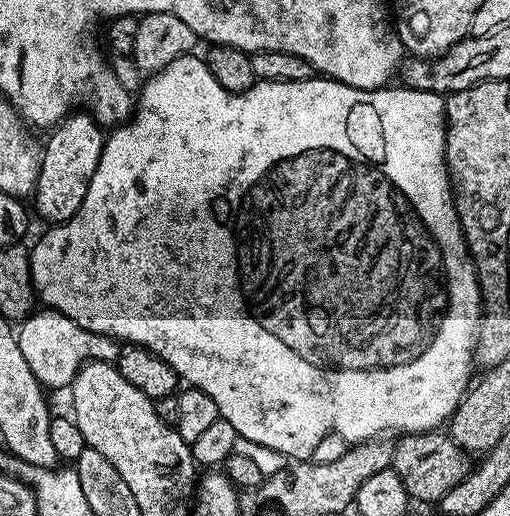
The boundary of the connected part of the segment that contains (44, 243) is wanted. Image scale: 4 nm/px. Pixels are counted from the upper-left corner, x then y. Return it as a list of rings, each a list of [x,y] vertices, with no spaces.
[[[190,53],[190,54],[184,54],[184,55],[183,55],[183,57],[182,57],[182,58],[178,58],[178,59],[177,59],[177,60],[173,60],[173,61],[172,61],[172,62],[171,62],[171,63],[169,63],[169,64],[168,64],[168,65],[167,65],[167,66],[166,66],[166,68],[165,68],[165,69],[164,69],[164,70],[158,70],[158,71],[157,71],[157,72],[156,72],[156,73],[155,73],[155,74],[153,74],[153,75],[150,75],[150,77],[148,77],[148,78],[147,78],[147,79],[146,79],[146,81],[147,81],[147,83],[145,83],[145,84],[144,84],[144,86],[143,86],[143,95],[141,95],[141,96],[140,96],[140,98],[139,98],[139,95],[138,95],[138,98],[137,98],[137,102],[138,102],[138,105],[139,105],[139,102],[140,102],[140,104],[141,104],[141,105],[143,105],[143,107],[141,107],[141,108],[140,108],[140,110],[139,110],[139,107],[138,107],[138,109],[136,109],[136,110],[135,110],[135,111],[134,111],[134,113],[132,113],[132,116],[131,116],[131,120],[130,120],[130,121],[129,121],[129,122],[125,122],[125,123],[122,123],[122,124],[120,124],[120,125],[118,125],[118,126],[116,126],[116,127],[114,127],[114,129],[112,129],[112,130],[111,130],[111,131],[110,131],[110,133],[111,133],[111,134],[110,134],[110,133],[108,133],[108,134],[107,134],[107,135],[106,135],[106,137],[104,137],[104,140],[103,140],[103,151],[102,151],[102,152],[101,152],[101,160],[100,160],[100,161],[99,161],[99,163],[98,163],[98,164],[97,164],[97,172],[93,172],[93,180],[92,180],[92,181],[91,181],[91,183],[90,183],[90,184],[89,184],[89,192],[85,192],[85,200],[84,200],[84,201],[83,201],[83,203],[82,203],[82,204],[81,204],[81,208],[77,208],[77,212],[76,212],[76,213],[75,213],[75,215],[73,215],[73,217],[71,217],[71,219],[70,219],[70,220],[68,220],[68,221],[67,221],[67,222],[65,222],[65,223],[62,223],[62,224],[55,224],[55,225],[52,225],[52,226],[51,226],[51,227],[50,227],[50,229],[48,229],[48,230],[51,230],[51,231],[49,231],[49,232],[48,232],[48,234],[47,234],[47,235],[45,235],[45,236],[44,236],[44,238],[43,238],[43,239],[41,239],[41,240],[40,240],[40,242],[39,242],[39,243],[37,243],[37,244],[36,244],[36,246],[35,246],[35,247],[34,247],[34,246],[33,246],[33,245],[32,245],[32,246],[31,246],[31,247],[30,247],[30,250],[29,250],[29,253],[30,253],[30,256],[31,256],[31,282],[32,282],[32,284],[33,284],[33,285],[35,285],[35,293],[36,293],[36,295],[37,295],[37,298],[38,298],[38,301],[39,301],[39,302],[40,302],[40,303],[42,303],[42,305],[43,305],[43,306],[44,306],[44,307],[47,307],[47,308],[50,308],[50,309],[52,309],[52,310],[56,310],[56,311],[57,311],[57,312],[61,312],[61,313],[62,313],[62,314],[64,314],[64,315],[65,315],[65,316],[69,316],[69,317],[70,317],[70,318],[72,318],[72,319],[73,319],[73,321],[74,321],[74,322],[76,322],[76,323],[77,323],[77,324],[81,324],[81,328],[85,328],[85,329],[86,329],[86,330],[88,330],[88,331],[89,331],[89,332],[97,332],[97,333],[98,333],[98,334],[104,334],[104,335],[105,335],[105,336],[109,336],[109,337],[110,337],[110,338],[117,338],[117,339],[119,339],[119,341],[120,341],[120,343],[123,343],[123,344],[130,344],[130,345],[133,345],[133,346],[144,346],[144,347],[145,347],[145,349],[146,349],[146,350],[148,350],[148,351],[149,351],[149,352],[153,352],[153,353],[154,353],[154,354],[156,354],[156,355],[157,355],[157,357],[159,357],[159,358],[160,358],[160,359],[161,359],[161,360],[165,360],[165,364],[169,364],[169,365],[170,365],[170,366],[171,366],[171,367],[173,367],[173,368],[174,368],[174,369],[175,369],[175,372],[176,372],[176,374],[178,374],[178,375],[179,375],[179,377],[180,377],[180,379],[182,379],[182,381],[183,381],[183,382],[184,382],[184,383],[186,383],[186,385],[187,385],[187,386],[196,386],[196,388],[198,388],[198,389],[199,389],[199,390],[200,390],[200,391],[201,391],[201,392],[205,392],[205,393],[206,393],[206,394],[207,394],[207,395],[209,395],[209,397],[210,397],[210,398],[211,398],[211,399],[213,399],[213,404],[217,404],[217,408],[218,408],[218,409],[219,409],[219,417],[220,417],[220,418],[224,418],[224,419],[225,419],[225,420],[229,420],[229,424],[233,424],[233,428],[234,428],[234,429],[235,429],[235,431],[237,431],[237,433],[239,433],[239,436],[241,436],[241,437],[244,437],[244,438],[246,438],[246,439],[247,439],[247,440],[251,440],[251,441],[252,441],[252,442],[253,442],[253,443],[255,443],[255,444],[259,444],[259,445],[263,445],[263,446],[264,446],[264,447],[265,447],[265,448],[269,448],[269,449],[275,449],[275,450],[276,450],[276,451],[277,451],[277,452],[281,452],[281,453],[283,453],[283,454],[284,454],[284,456],[285,456],[285,457],[287,457],[287,459],[289,459],[289,460],[307,460],[307,459],[310,459],[310,456],[311,456],[311,453],[312,453],[312,452],[313,452],[313,448],[317,448],[317,443],[318,443],[318,442],[320,442],[320,441],[321,441],[321,440],[322,440],[322,438],[324,438],[324,437],[325,437],[325,435],[327,435],[327,434],[336,434],[336,435],[337,435],[337,436],[341,436],[341,437],[342,437],[342,438],[344,438],[344,440],[346,440],[346,441],[347,441],[347,442],[348,442],[348,444],[358,444],[358,443],[361,443],[361,442],[370,442],[370,441],[372,441],[372,440],[375,440],[375,439],[378,439],[378,438],[379,438],[379,437],[380,437],[380,436],[387,436],[387,435],[383,435],[383,434],[391,434],[391,433],[393,433],[393,432],[394,432],[394,430],[396,430],[396,432],[397,432],[397,433],[396,433],[396,435],[399,435],[399,436],[402,436],[402,435],[404,435],[404,434],[426,434],[426,433],[428,433],[428,432],[435,432],[435,431],[438,431],[438,430],[439,430],[439,429],[440,429],[440,427],[442,427],[442,426],[439,426],[439,425],[441,425],[441,424],[442,424],[442,422],[443,422],[443,425],[444,425],[444,423],[446,423],[446,422],[447,422],[447,421],[448,421],[448,419],[450,419],[450,416],[451,416],[451,414],[452,414],[452,413],[453,413],[453,412],[454,412],[454,410],[455,410],[455,409],[456,409],[456,408],[457,408],[457,407],[459,407],[459,401],[460,401],[460,400],[461,400],[461,399],[463,399],[463,396],[464,396],[464,394],[466,394],[466,393],[467,393],[467,391],[468,391],[468,389],[469,389],[469,381],[468,381],[468,382],[467,382],[467,377],[469,377],[469,376],[470,376],[470,374],[471,374],[471,366],[472,366],[472,367],[473,367],[473,355],[474,355],[474,353],[475,353],[475,339],[476,339],[476,338],[478,338],[478,337],[479,337],[479,324],[480,324],[480,321],[481,321],[481,299],[480,299],[480,296],[479,296],[479,278],[478,278],[478,276],[476,276],[476,275],[475,275],[475,264],[474,264],[474,262],[472,262],[472,260],[471,260],[471,256],[470,256],[470,254],[468,254],[468,253],[466,253],[466,252],[465,252],[465,243],[464,243],[464,241],[463,241],[463,231],[462,231],[462,230],[460,230],[460,229],[459,229],[459,217],[458,217],[458,216],[457,216],[457,212],[456,212],[456,211],[455,211],[455,200],[454,200],[454,198],[452,198],[452,196],[451,196],[451,179],[450,179],[450,178],[448,178],[448,177],[447,177],[447,155],[446,155],[446,153],[447,153],[447,112],[446,112],[446,109],[445,109],[445,98],[444,98],[444,95],[442,95],[442,94],[434,94],[434,93],[433,93],[433,92],[425,92],[425,91],[424,91],[424,90],[408,90],[408,89],[406,89],[406,88],[398,88],[398,89],[399,89],[399,90],[391,90],[391,89],[392,89],[392,88],[380,88],[380,89],[377,89],[377,90],[358,90],[358,89],[357,89],[357,88],[353,88],[353,87],[352,87],[352,86],[347,86],[347,85],[346,85],[346,84],[344,84],[344,83],[343,83],[343,82],[336,82],[336,81],[335,81],[335,79],[333,79],[333,78],[329,78],[329,77],[326,77],[326,76],[312,76],[312,77],[310,77],[310,78],[306,78],[306,79],[305,79],[305,80],[301,80],[301,81],[300,81],[300,82],[260,82],[260,81],[256,81],[256,83],[255,83],[255,85],[253,85],[253,86],[251,86],[251,87],[250,87],[250,88],[249,88],[249,89],[248,89],[248,90],[247,90],[247,91],[243,91],[243,92],[241,92],[241,93],[240,93],[240,94],[230,94],[230,92],[228,92],[228,91],[227,91],[227,90],[226,90],[226,89],[225,89],[225,88],[223,88],[223,87],[222,87],[222,86],[221,86],[221,84],[219,84],[219,83],[218,83],[218,82],[217,82],[217,80],[215,80],[215,79],[214,79],[214,76],[213,76],[213,75],[212,75],[212,74],[211,74],[211,70],[210,70],[210,68],[209,68],[209,66],[208,66],[208,63],[207,63],[207,62],[206,62],[206,61],[204,61],[204,59],[203,59],[203,58],[202,58],[202,57],[201,57],[201,59],[199,59],[199,58],[195,58],[195,57],[196,57],[196,55],[195,55],[195,54],[194,54],[194,53]]]

